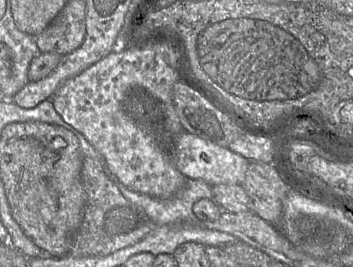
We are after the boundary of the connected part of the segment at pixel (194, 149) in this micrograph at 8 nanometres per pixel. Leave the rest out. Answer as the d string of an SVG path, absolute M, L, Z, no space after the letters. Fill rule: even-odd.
M183 131L175 144L174 165L187 179L202 180L209 185L232 184L241 185L244 181L249 161L231 151L229 147L221 147L198 135Z

